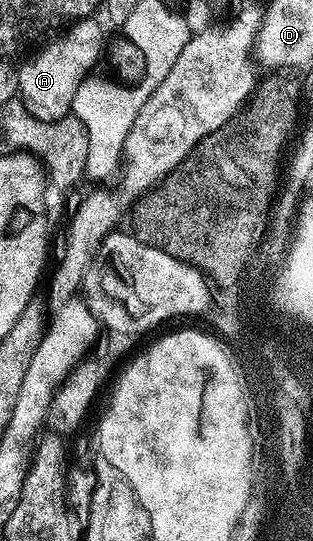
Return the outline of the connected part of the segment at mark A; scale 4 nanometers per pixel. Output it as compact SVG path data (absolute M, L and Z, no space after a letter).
M96 18L81 19L78 26L70 26L63 34L56 36L49 45L44 44L41 50L35 57L20 64L17 74L18 98L21 99L25 109L37 120L43 122L55 122L60 120L72 110L75 92L82 81L88 78L88 75L96 68L98 59L100 58L100 49L103 40L101 36L105 32L104 26L96 23Z

